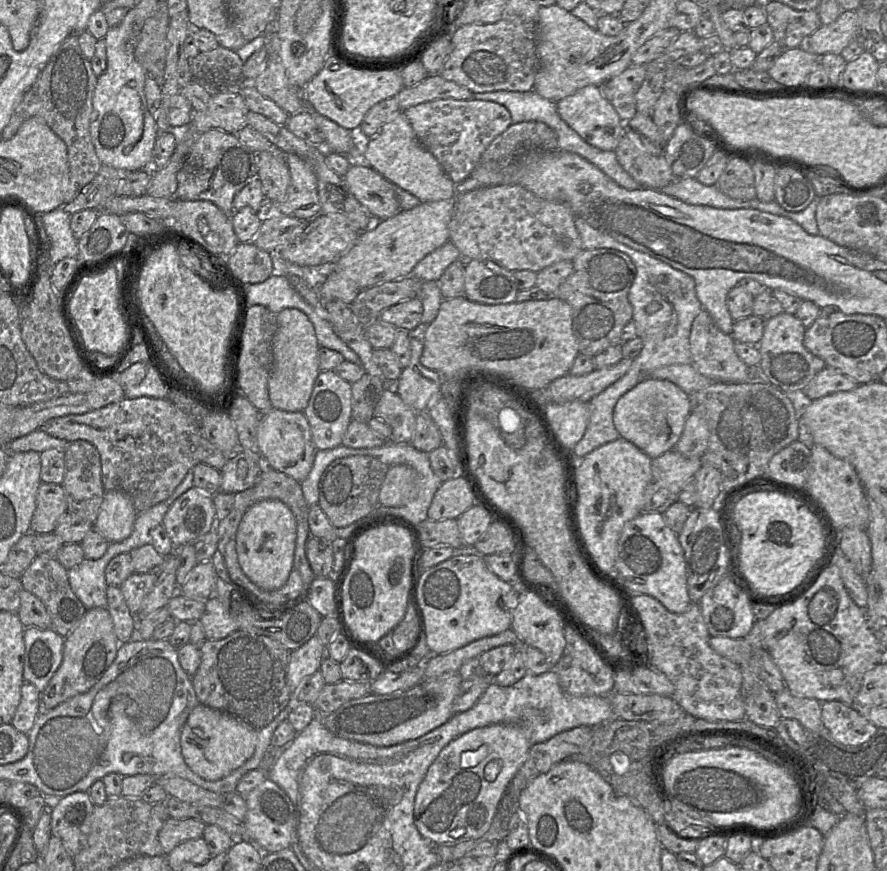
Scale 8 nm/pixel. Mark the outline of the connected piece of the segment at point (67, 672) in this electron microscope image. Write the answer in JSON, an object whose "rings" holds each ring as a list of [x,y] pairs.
{"rings":[[[87,609],[80,622],[64,638],[62,662],[40,693],[41,711],[49,711],[93,687],[114,661],[120,644],[123,643],[120,643],[115,635],[108,609]]]}

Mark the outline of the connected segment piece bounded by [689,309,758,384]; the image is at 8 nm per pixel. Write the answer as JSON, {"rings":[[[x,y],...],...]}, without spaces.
{"rings":[[[704,310],[695,317],[689,338],[692,363],[696,370],[713,382],[741,384],[758,379],[758,369],[748,367],[735,352],[735,340],[732,335],[723,333],[715,325],[711,316]]]}

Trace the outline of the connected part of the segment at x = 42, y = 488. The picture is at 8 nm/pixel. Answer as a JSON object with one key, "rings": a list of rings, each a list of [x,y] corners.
{"rings":[[[41,482],[36,493],[30,532],[37,535],[54,533],[58,521],[65,513],[66,498],[62,486]]]}

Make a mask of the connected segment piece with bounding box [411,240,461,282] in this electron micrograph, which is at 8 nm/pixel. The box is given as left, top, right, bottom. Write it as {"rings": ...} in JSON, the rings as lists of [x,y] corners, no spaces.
{"rings":[[[449,240],[419,261],[413,268],[411,276],[418,280],[437,282],[445,269],[460,258],[460,251]]]}

